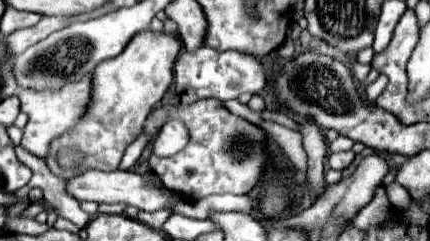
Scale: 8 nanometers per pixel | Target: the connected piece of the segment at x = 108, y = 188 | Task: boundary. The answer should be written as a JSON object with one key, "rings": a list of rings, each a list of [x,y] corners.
{"rings":[[[88,170],[72,180],[68,180],[68,192],[84,202],[84,200],[92,200],[92,202],[106,202],[106,204],[126,204],[126,206],[134,206],[138,210],[144,212],[156,212],[162,208],[172,208],[172,198],[168,190],[158,188],[154,182],[150,182],[144,174],[138,172],[122,172],[122,170],[114,170],[114,172],[104,172],[104,170]]]}

